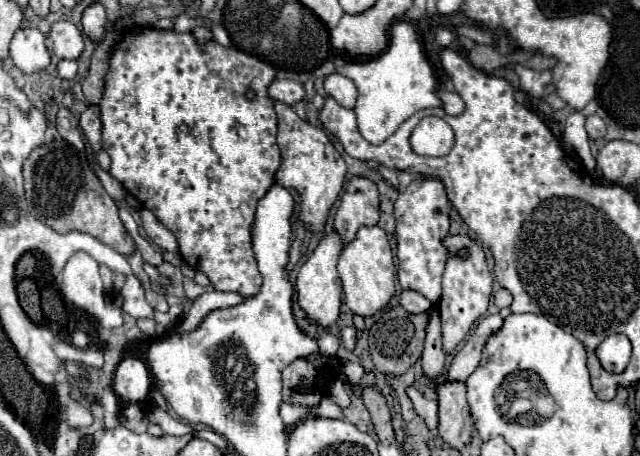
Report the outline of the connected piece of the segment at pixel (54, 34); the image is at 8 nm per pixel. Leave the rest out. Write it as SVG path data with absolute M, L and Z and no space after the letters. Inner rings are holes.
M54 22L48 34L50 42L52 42L52 52L58 58L70 58L76 60L80 56L80 52L84 50L84 36L80 32L78 26L74 26L72 22Z

